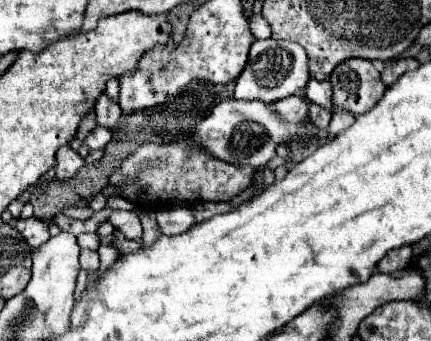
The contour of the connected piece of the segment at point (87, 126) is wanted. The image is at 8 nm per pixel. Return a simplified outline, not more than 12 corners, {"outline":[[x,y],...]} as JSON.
{"outline":[[94,110],[88,114],[88,118],[80,124],[78,140],[84,142],[94,128]]}

